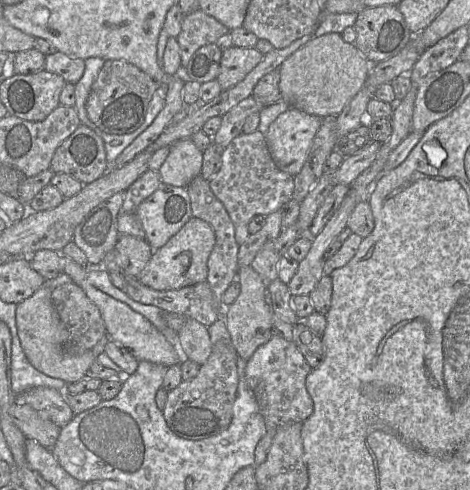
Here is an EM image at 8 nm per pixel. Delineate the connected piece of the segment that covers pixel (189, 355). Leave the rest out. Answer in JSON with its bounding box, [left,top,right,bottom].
[177,318,213,365]

